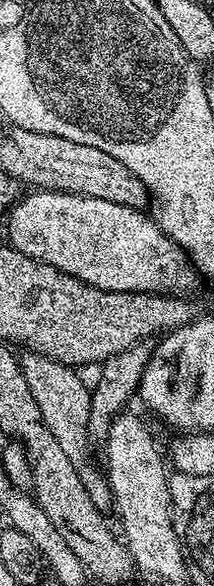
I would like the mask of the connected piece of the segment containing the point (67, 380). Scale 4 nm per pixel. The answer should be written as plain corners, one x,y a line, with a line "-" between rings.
25,351
19,357
20,369
26,378
26,386
30,386
30,394
34,394
34,402
38,402
38,410
42,410
42,418
62,446
66,458
74,462
74,470
78,470
78,478
82,478
82,486
86,486
86,494
90,494
90,502
101,510
113,507
112,487
108,484
105,469
92,464
92,447
94,441
88,436
90,408
92,394
90,388
84,384
81,373
75,367
61,364
40,352

